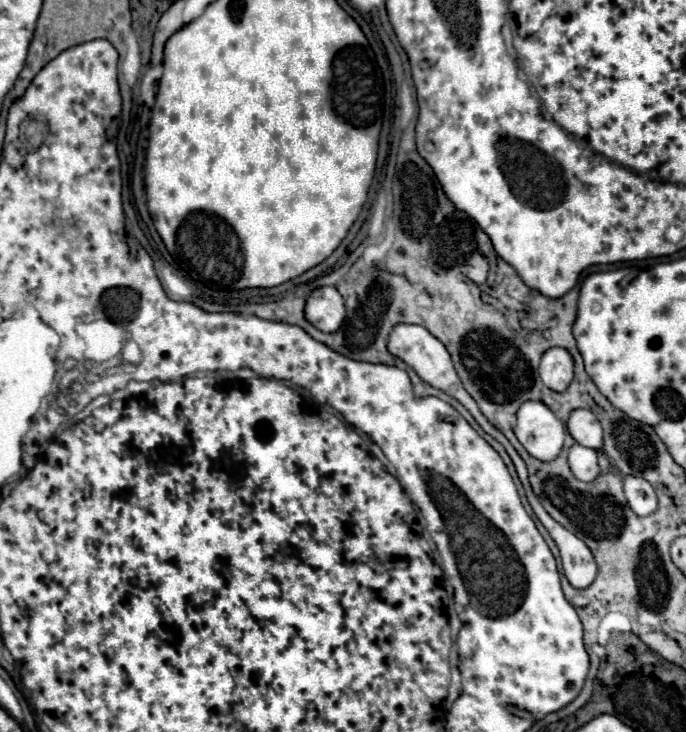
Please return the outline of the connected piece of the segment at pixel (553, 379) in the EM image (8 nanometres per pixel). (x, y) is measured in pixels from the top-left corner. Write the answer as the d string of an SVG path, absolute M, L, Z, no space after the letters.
M550 348L544 352L540 362L540 378L550 390L564 392L574 376L572 368L572 356L564 348Z

